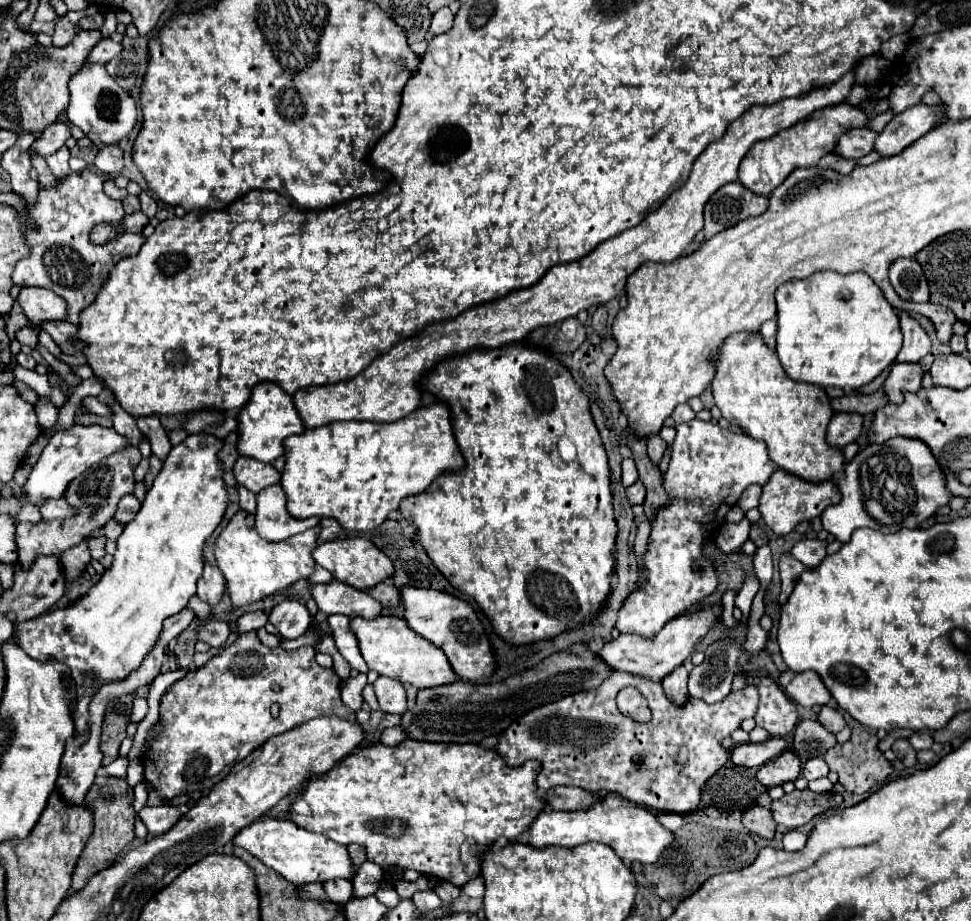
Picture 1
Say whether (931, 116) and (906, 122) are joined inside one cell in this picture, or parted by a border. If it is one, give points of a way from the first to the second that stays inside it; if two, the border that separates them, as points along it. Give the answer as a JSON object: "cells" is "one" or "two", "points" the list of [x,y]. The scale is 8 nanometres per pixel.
{"cells":"one","points":[[919,120]]}

